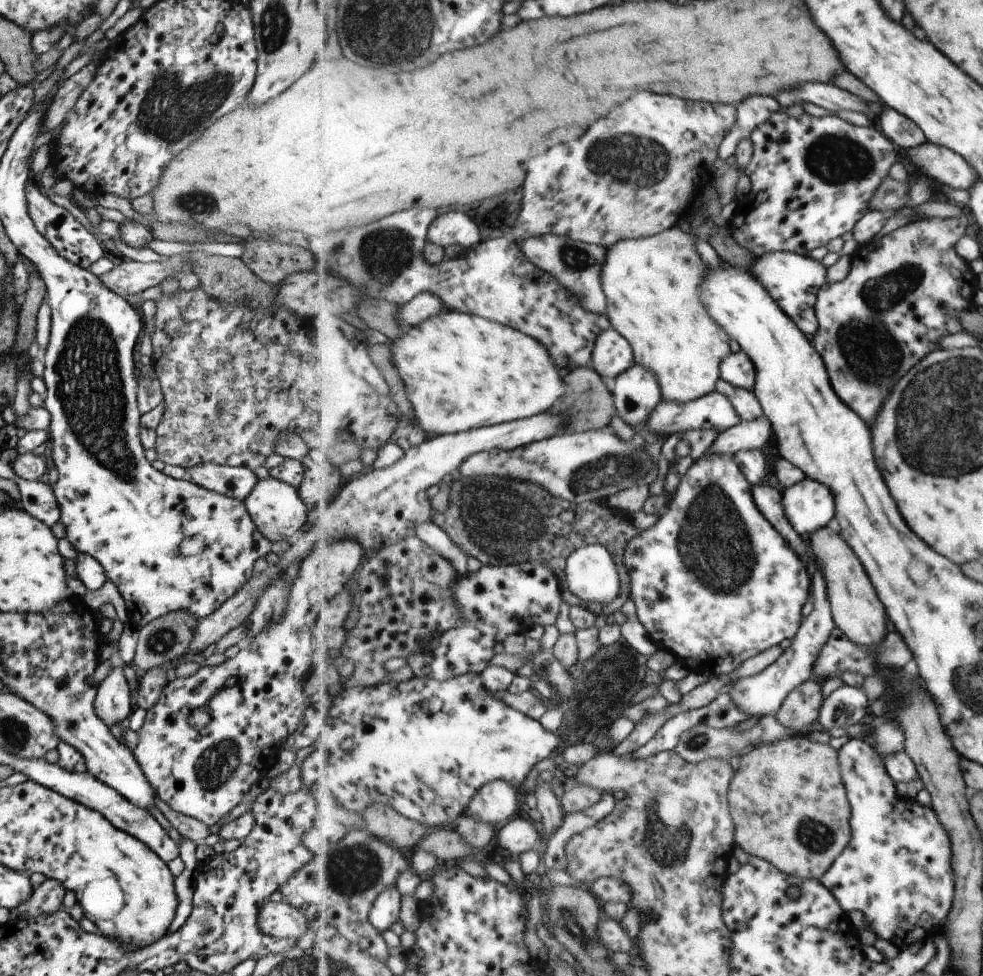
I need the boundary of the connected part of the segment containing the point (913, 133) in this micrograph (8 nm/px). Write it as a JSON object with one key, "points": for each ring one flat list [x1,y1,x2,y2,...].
{"points":[[884,106,881,114,873,118,873,121,885,136,905,150,915,149,928,141,928,136,921,130,921,126,917,126,917,122,903,116,898,110]]}

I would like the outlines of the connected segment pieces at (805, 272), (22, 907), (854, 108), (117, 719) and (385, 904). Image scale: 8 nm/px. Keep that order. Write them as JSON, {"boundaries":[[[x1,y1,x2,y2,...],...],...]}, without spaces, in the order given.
{"boundaries":[[[773,251,757,257,749,270,805,334,817,334,820,322,816,315,816,304,820,290,828,282,828,268,821,261,793,251]],[[45,879,37,888,32,890,32,894,15,909,9,911,13,917,29,918,39,913,52,913,61,905,65,889,63,885,55,879]],[[803,84,795,90,789,92,781,92,779,96,774,95,785,109,793,104,803,104,804,102,812,102,826,108,829,112,837,114,841,110,851,110,851,112,861,112,870,117,869,102,857,98,855,94,841,90,835,84]],[[108,663,99,674,94,713,105,726,124,725,131,712,131,694,128,682,122,673,122,666,112,668]],[[391,887,377,897,370,914,370,921,377,930,387,932,399,922,399,914,401,914,401,894,397,887]]]}

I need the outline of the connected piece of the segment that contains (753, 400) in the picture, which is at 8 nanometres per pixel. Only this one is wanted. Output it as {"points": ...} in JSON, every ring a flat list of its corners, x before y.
{"points":[[723,378,717,381,716,390,729,397,742,421,754,421,765,416,763,405,754,391,734,387]]}

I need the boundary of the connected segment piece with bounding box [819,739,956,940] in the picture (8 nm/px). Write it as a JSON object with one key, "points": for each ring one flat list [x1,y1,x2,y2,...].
{"points":[[850,739,838,753,843,784,848,790,851,804,851,840,819,881,834,894,843,910,860,911,868,923,867,930,871,930,879,939,899,938,899,922,915,922,915,916,929,916,931,922,935,918,935,922,945,923,956,900,954,848,949,831,941,822,934,806,931,803,921,805,915,798,897,794,895,780,886,769,883,756,871,742]]}

